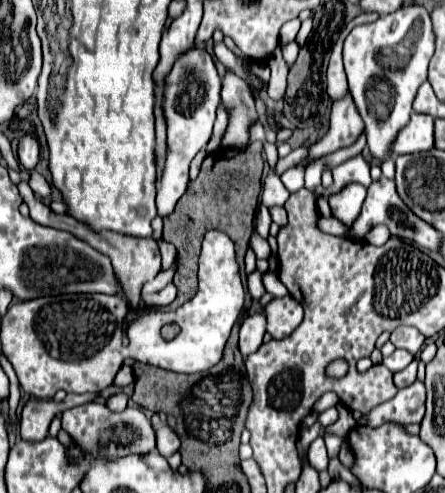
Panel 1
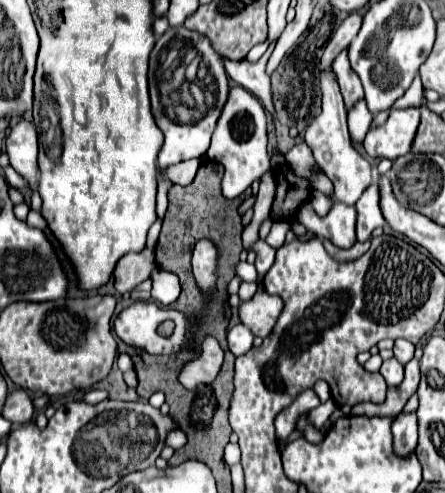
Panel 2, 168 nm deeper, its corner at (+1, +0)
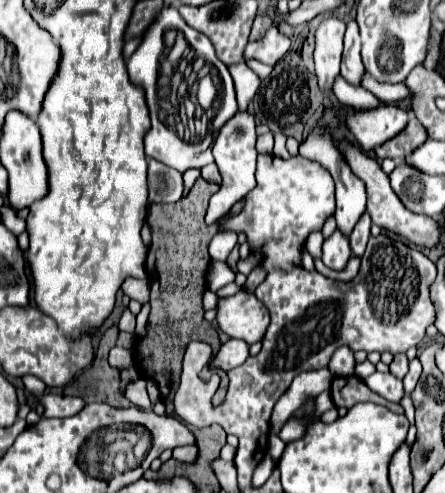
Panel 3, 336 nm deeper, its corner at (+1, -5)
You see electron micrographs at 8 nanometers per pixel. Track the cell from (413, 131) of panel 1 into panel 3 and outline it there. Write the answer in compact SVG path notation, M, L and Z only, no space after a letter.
M384 104L370 110L346 110L344 118L348 130L368 154L372 154L376 146L402 132L408 124L408 112L394 104Z

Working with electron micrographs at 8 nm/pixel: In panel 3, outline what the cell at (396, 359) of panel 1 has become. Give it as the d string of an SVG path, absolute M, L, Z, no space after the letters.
M374 372L374 374L370 374L364 382L366 382L366 386L368 386L372 392L380 394L382 398L386 398L386 400L390 400L390 402L400 402L400 400L404 398L402 380L394 378L390 372L386 372L386 374Z

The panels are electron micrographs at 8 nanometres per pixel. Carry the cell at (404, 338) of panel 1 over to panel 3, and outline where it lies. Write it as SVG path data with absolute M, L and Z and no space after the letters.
M396 354L392 364L390 364L390 372L396 376L396 378L404 378L406 372L408 372L408 358L406 354Z

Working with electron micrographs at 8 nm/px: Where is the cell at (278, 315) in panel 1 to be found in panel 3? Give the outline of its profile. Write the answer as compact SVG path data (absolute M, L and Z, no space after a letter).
M240 290L234 296L220 298L216 306L216 324L220 332L246 344L260 342L268 328L270 314L252 292Z

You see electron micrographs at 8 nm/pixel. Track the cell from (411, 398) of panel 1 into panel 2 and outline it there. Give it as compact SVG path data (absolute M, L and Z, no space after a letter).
M400 413L392 419L392 435L394 435L394 451L398 455L408 455L416 449L418 443L418 423L416 413Z

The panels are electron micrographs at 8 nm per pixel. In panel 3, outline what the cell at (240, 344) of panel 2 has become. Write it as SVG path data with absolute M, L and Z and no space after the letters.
M230 338L226 344L222 344L222 348L214 356L210 368L218 368L218 370L224 370L224 372L230 372L232 368L244 364L246 358L248 358L248 344L244 344L244 340Z

